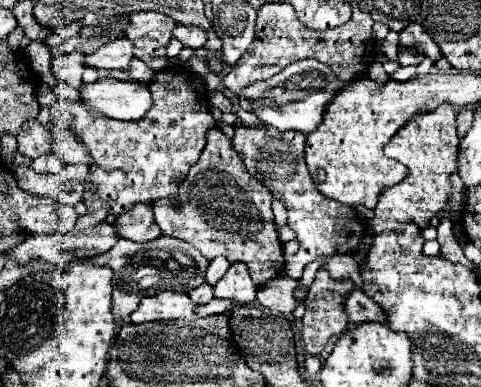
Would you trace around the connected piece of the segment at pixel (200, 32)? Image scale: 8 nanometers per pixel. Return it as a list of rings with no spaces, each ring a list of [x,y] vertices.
[[[177,26],[175,28],[175,38],[185,46],[185,48],[203,48],[205,42],[207,42],[207,32],[203,28],[197,28],[197,26]]]

